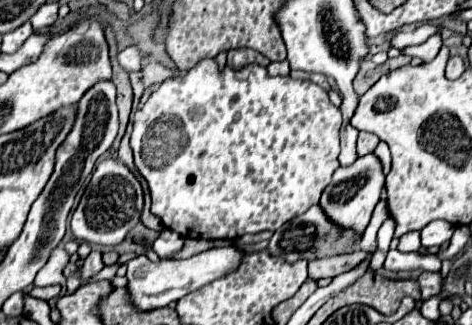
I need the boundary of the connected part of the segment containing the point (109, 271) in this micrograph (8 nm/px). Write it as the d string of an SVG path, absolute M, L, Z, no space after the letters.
M118 264L105 266L98 274L85 280L82 284L94 282L94 281L106 280L106 279L111 280L115 276L119 267L120 267L120 265L118 265Z

